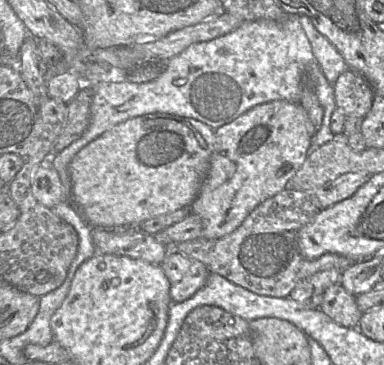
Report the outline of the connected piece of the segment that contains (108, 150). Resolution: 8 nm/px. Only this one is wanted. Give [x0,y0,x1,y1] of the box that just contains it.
[70,113,215,228]

